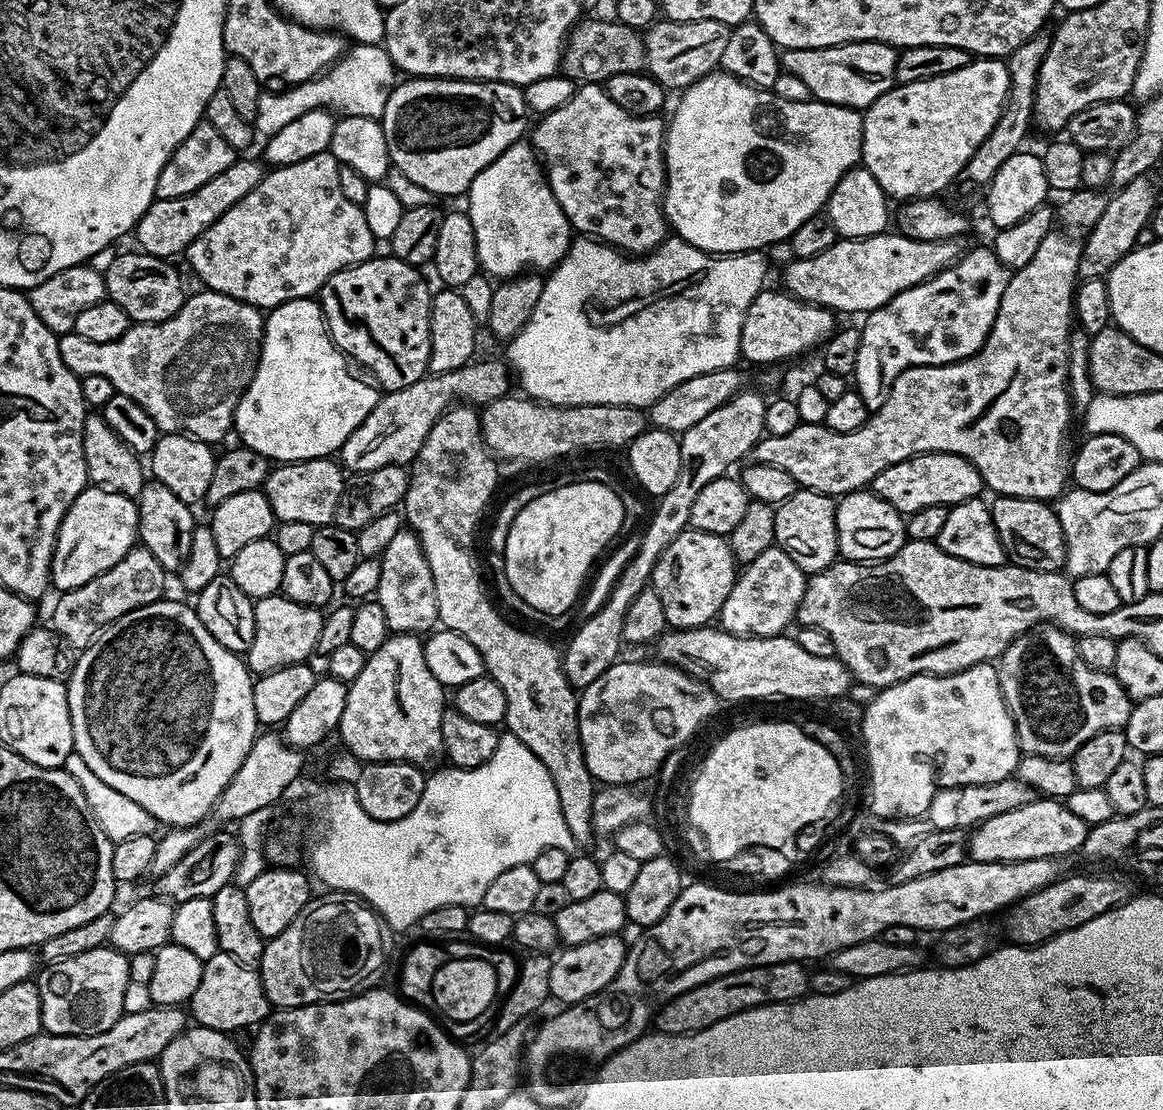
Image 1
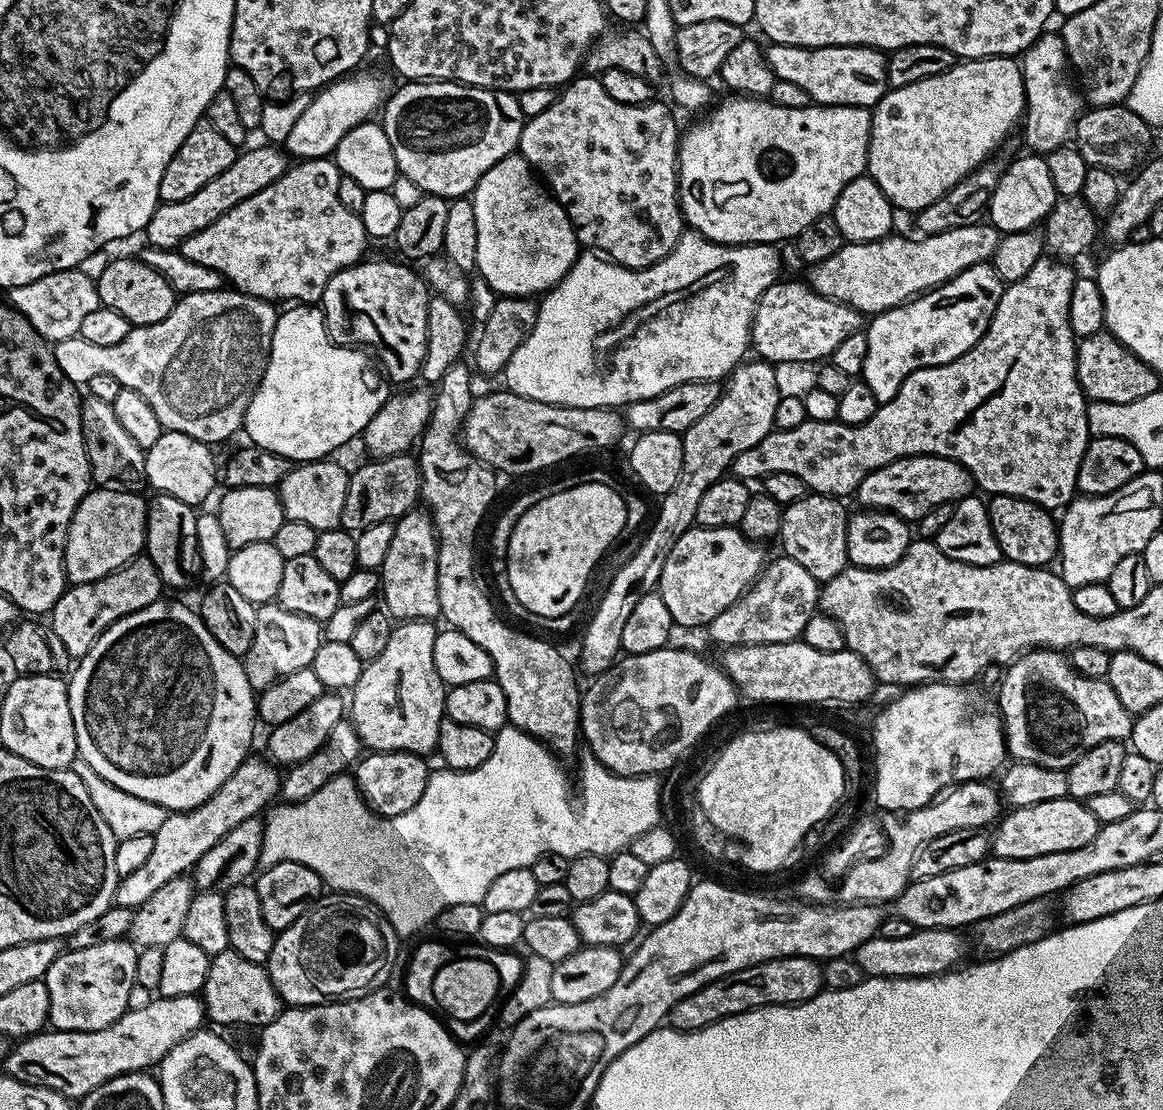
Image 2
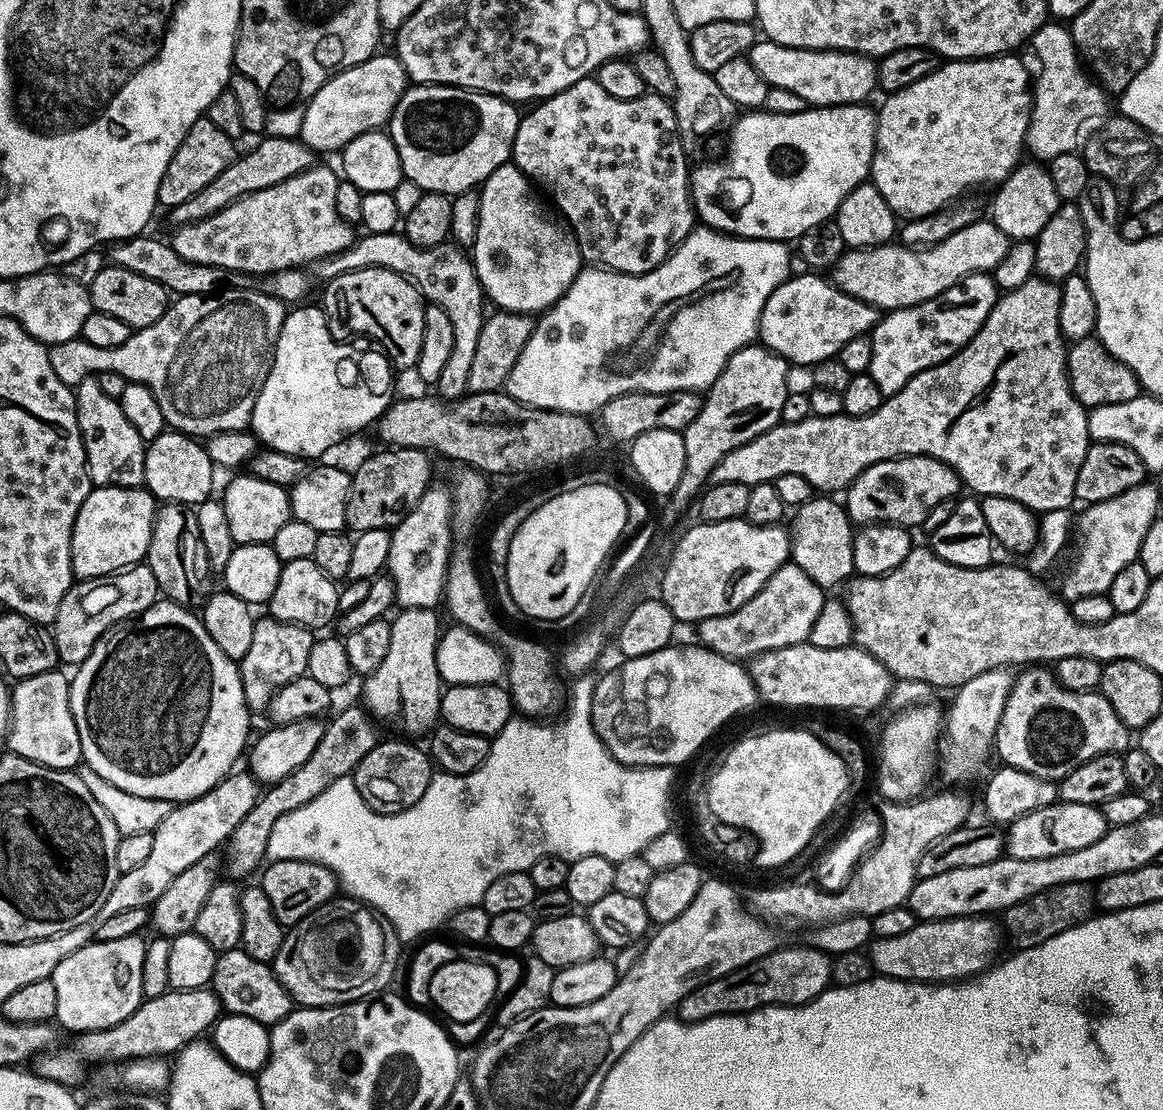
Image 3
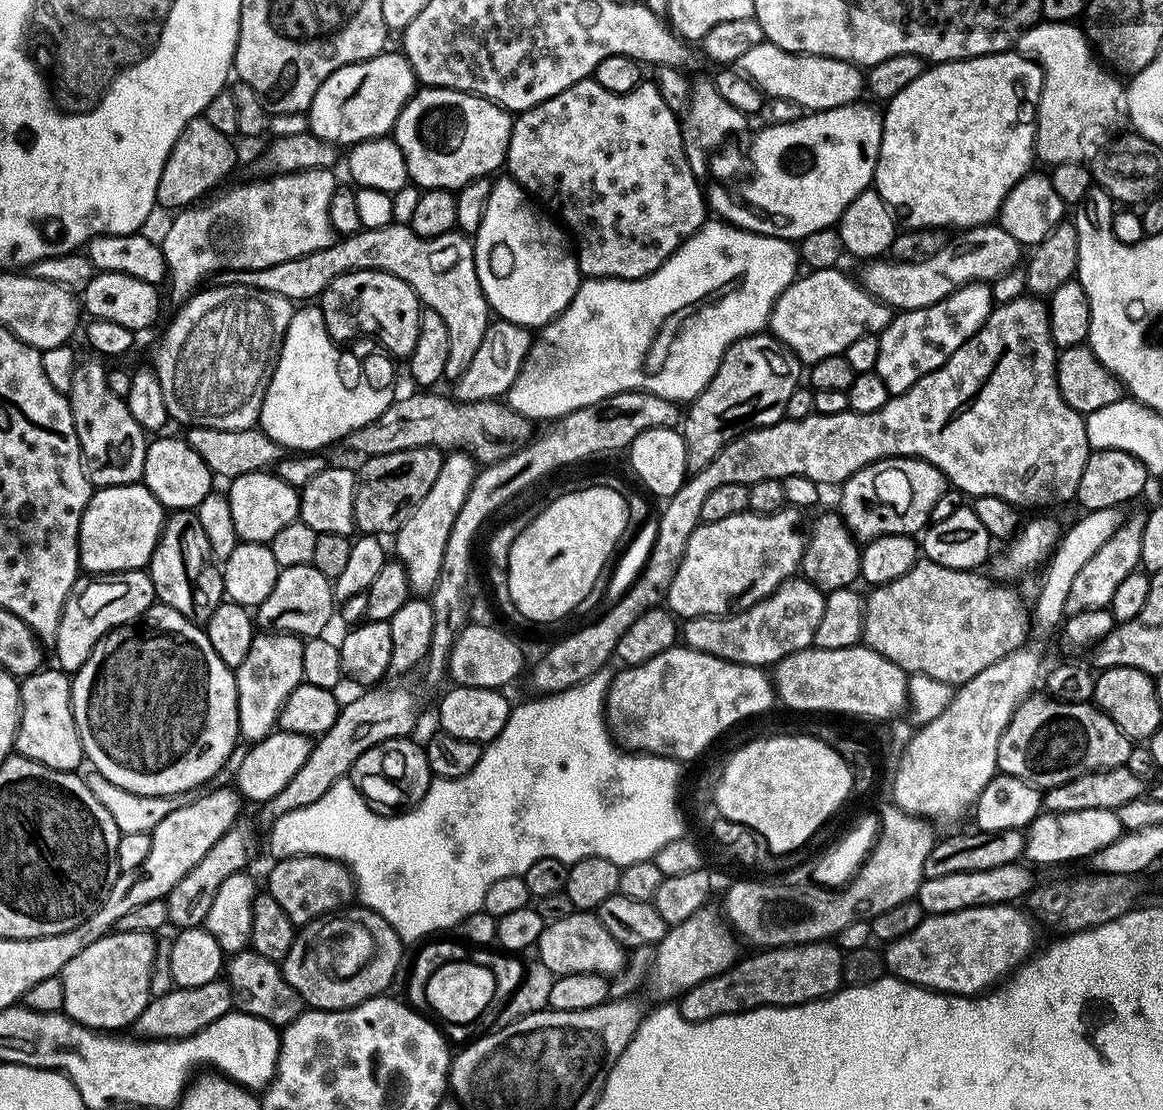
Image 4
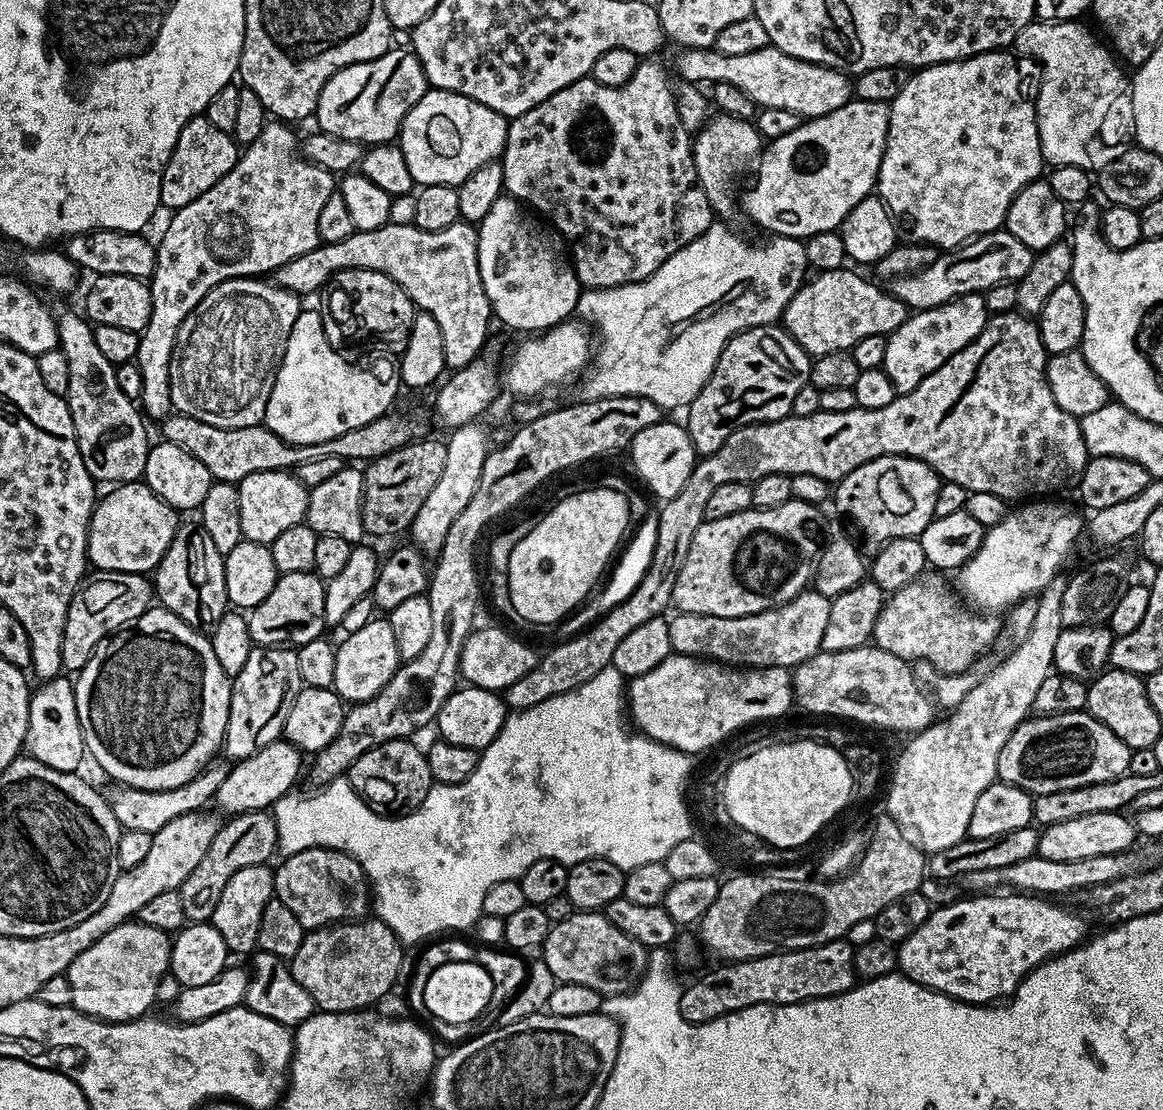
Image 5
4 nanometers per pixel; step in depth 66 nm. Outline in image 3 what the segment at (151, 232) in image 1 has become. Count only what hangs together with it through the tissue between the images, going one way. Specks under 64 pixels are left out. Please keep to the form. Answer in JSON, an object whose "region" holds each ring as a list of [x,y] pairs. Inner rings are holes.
{"region":[[[265,135],[263,139],[264,141],[253,152],[241,151],[235,162],[226,166],[226,170],[222,170],[222,174],[218,174],[214,182],[208,183],[203,190],[198,190],[194,198],[186,198],[186,202],[178,202],[178,206],[171,208],[170,216],[173,225],[193,224],[210,218],[218,214],[218,210],[226,210],[226,206],[238,202],[238,198],[246,194],[254,194],[258,190],[266,190],[266,186],[278,186],[278,182],[286,182],[286,178],[294,178],[317,163],[317,153],[297,137],[278,138]]]}

